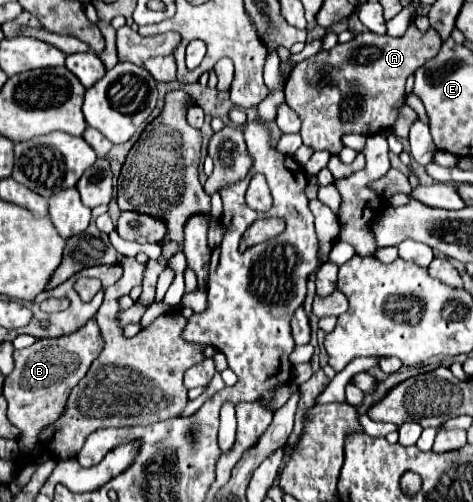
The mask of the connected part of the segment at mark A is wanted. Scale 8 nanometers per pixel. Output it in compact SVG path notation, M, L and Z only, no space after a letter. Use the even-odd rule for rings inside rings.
M411 24L409 30L399 38L379 36L367 30L345 44L337 44L327 52L319 52L313 58L297 62L289 82L285 84L285 100L287 100L287 106L291 106L303 122L301 124L303 144L313 150L327 150L331 154L337 154L343 150L345 134L373 136L387 128L393 128L393 124L399 118L399 110L405 106L407 78L419 66L423 66L429 58L435 58L439 48L441 48L441 38L435 34L435 30L429 30L423 34L417 30L415 24Z

